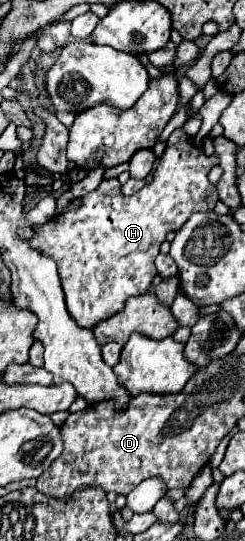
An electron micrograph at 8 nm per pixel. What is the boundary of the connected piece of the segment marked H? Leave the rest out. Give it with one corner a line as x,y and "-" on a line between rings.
177,129
171,133
167,141
167,149
155,171
153,183
149,183
135,195
125,197
121,193
121,185
117,179
103,179
95,191
87,193
81,199
79,209
65,211
37,229
37,235
29,241
29,245
41,251
43,255
55,259
61,285
65,291
67,311
79,327
93,329
99,321
105,321
115,313
119,313
129,297
143,295
149,291
149,285
155,277
153,261
159,255
159,247
165,241
165,235
169,231
177,231
193,213
213,211
213,207
217,205
219,201
217,185
213,185
207,179
207,173
217,163
219,163
219,157
215,155
207,157
195,143
191,143
191,137
183,129

